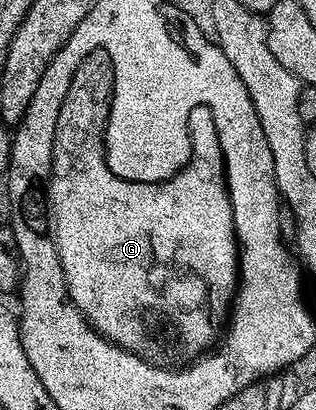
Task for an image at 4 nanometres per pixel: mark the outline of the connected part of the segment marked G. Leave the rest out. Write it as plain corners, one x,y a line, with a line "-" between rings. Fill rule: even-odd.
63,103
63,111
59,111
59,123
55,127
55,147
53,148
53,169
47,178
47,217
51,222
51,236
55,247
59,251
59,263
63,263
65,286
75,307
85,317
86,321
101,334
116,345
122,345
127,351
139,355
144,361
162,367
173,367
178,363
188,363
204,354
218,340
223,326
227,321
227,314
231,309
231,302
239,280
239,250
237,247
237,233
233,229
233,212
229,202
229,191
225,188
225,160
219,159
217,165
209,165
199,157
196,150
191,150
191,159
175,176
160,182
135,182
119,179
107,167
107,163
95,165
95,155
87,155
83,143
83,131
79,127
79,117
67,115
67,103
-
156,197
181,197
189,203
175,203
167,207
156,207

